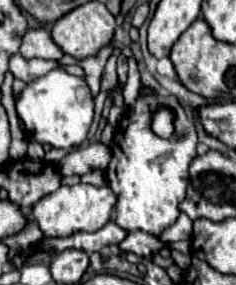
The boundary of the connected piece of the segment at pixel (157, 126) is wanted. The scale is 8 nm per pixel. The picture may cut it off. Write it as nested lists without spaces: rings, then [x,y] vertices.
[[[157,112],[151,120],[151,130],[153,130],[153,134],[157,134],[161,138],[169,138],[169,134],[173,134],[171,112]]]

